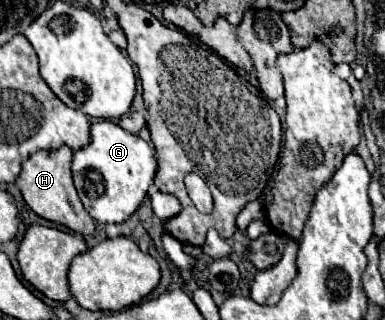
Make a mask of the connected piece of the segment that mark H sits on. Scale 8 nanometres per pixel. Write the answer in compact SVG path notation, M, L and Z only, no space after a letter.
M61 146L59 150L53 150L53 152L39 150L39 152L31 154L21 166L21 174L17 176L17 186L23 194L23 200L35 214L39 214L41 218L45 218L49 222L67 226L73 232L89 236L95 232L95 222L83 208L83 204L77 196L77 190L73 186L71 156L73 156L73 152L67 146Z

